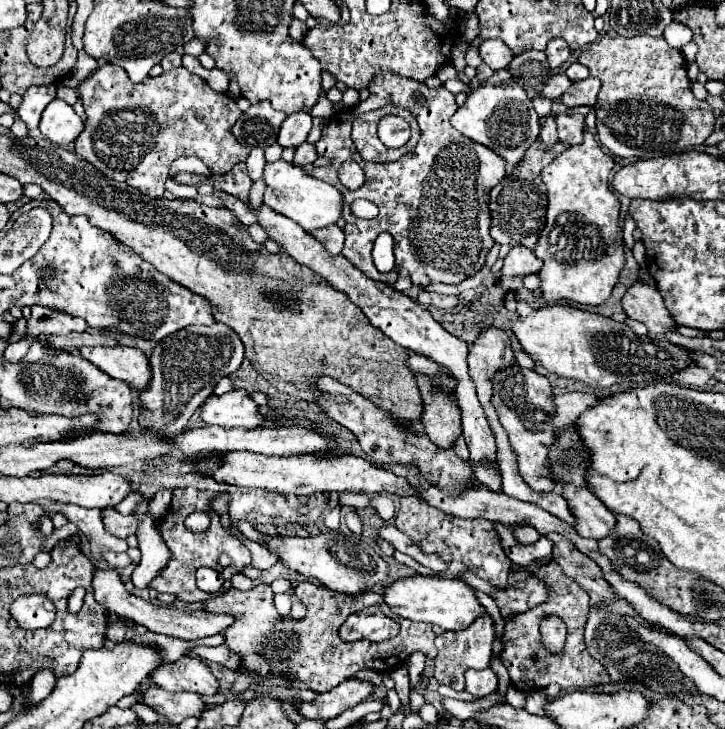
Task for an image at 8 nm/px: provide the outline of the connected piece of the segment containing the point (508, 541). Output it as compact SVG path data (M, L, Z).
M495 522L493 526L495 526L495 530L499 532L499 538L501 538L501 548L503 548L503 550L507 550L507 548L511 548L511 546L519 544L519 540L513 536L513 532L515 532L517 528L521 528L521 526L503 526L501 522Z

